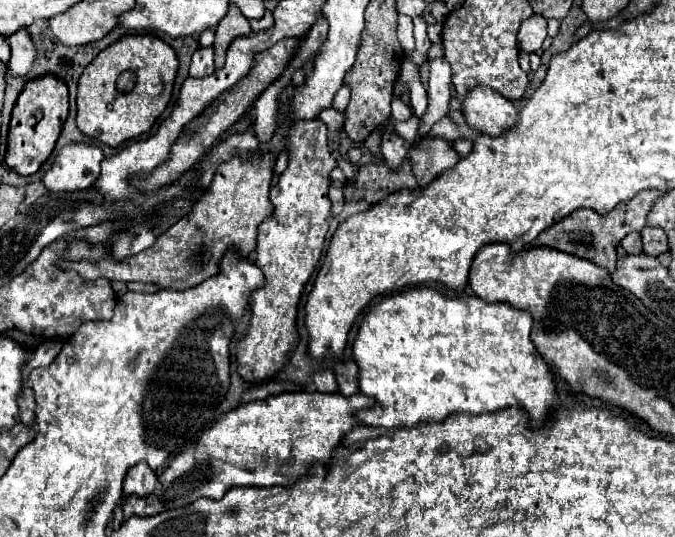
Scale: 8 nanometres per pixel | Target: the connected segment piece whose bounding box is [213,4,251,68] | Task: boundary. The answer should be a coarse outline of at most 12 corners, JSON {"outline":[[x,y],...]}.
{"outline":[[229,6],[215,30],[215,68],[237,36],[249,36],[249,20]]}

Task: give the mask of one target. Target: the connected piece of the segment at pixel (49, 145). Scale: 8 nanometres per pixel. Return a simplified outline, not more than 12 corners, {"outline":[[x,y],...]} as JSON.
{"outline":[[27,82],[11,116],[5,164],[35,174],[67,120],[67,86]]}

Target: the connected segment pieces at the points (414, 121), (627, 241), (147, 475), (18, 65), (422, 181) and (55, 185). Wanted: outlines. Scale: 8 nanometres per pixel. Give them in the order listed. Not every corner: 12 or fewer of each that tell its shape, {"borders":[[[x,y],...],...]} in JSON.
{"borders":[[[411,116],[395,122],[395,132],[407,142],[417,140],[421,120]],[[641,234],[625,236],[621,246],[627,254],[641,254]],[[147,462],[127,472],[123,496],[145,498],[157,488],[157,474]],[[25,30],[7,38],[11,76],[29,76],[37,48]],[[423,140],[409,158],[419,186],[455,168],[457,152]],[[67,144],[43,176],[49,192],[93,186],[103,152]]]}

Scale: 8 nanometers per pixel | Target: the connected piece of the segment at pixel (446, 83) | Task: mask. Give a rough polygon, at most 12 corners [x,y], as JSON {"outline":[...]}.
{"outline":[[429,62],[429,108],[421,136],[449,112],[451,68]]}

